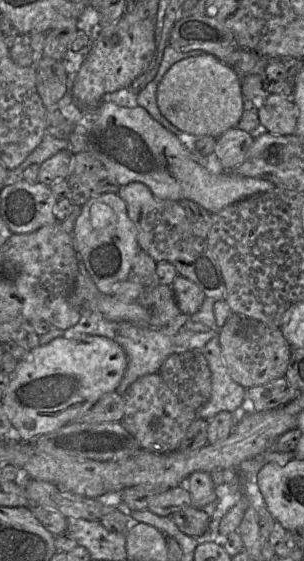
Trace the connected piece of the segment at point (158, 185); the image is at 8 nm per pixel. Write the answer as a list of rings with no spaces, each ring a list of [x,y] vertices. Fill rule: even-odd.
[[[102,102],[96,109],[96,120],[88,130],[85,151],[100,160],[120,186],[140,182],[159,199],[172,201],[188,199],[212,214],[276,187],[268,180],[244,177],[231,171],[210,173],[193,160],[177,135],[167,130],[138,105],[124,107],[111,102]]]

